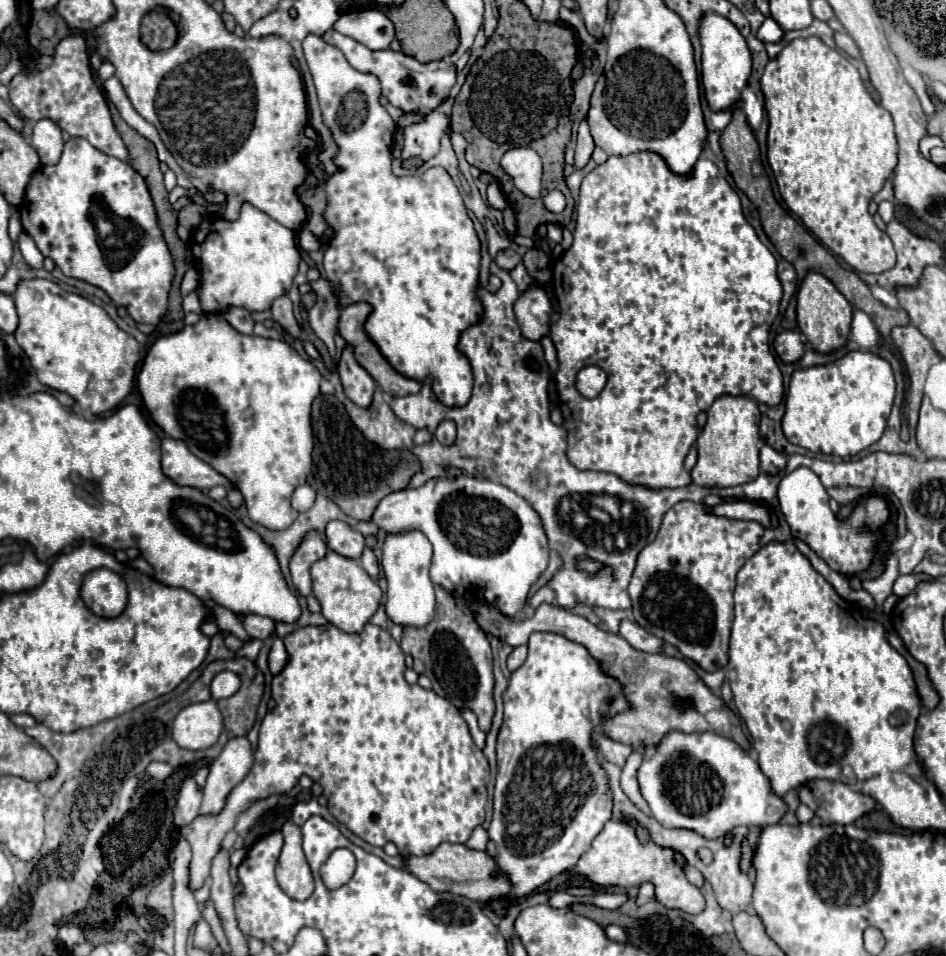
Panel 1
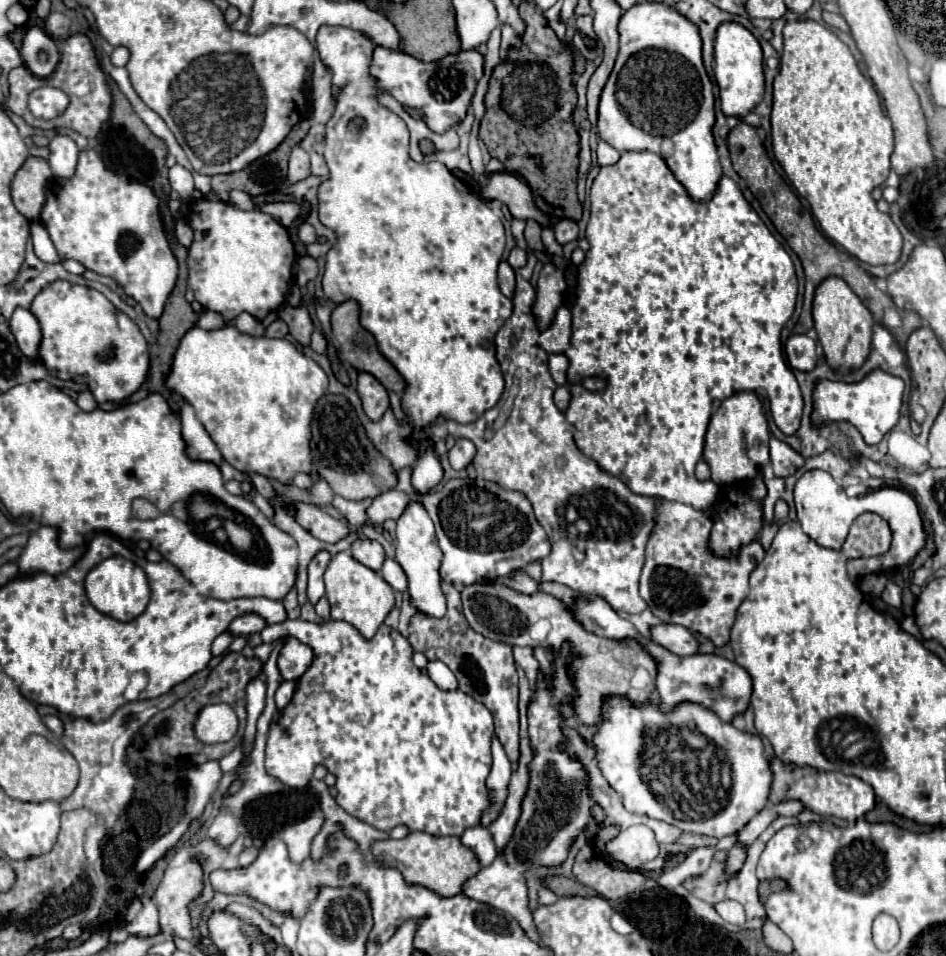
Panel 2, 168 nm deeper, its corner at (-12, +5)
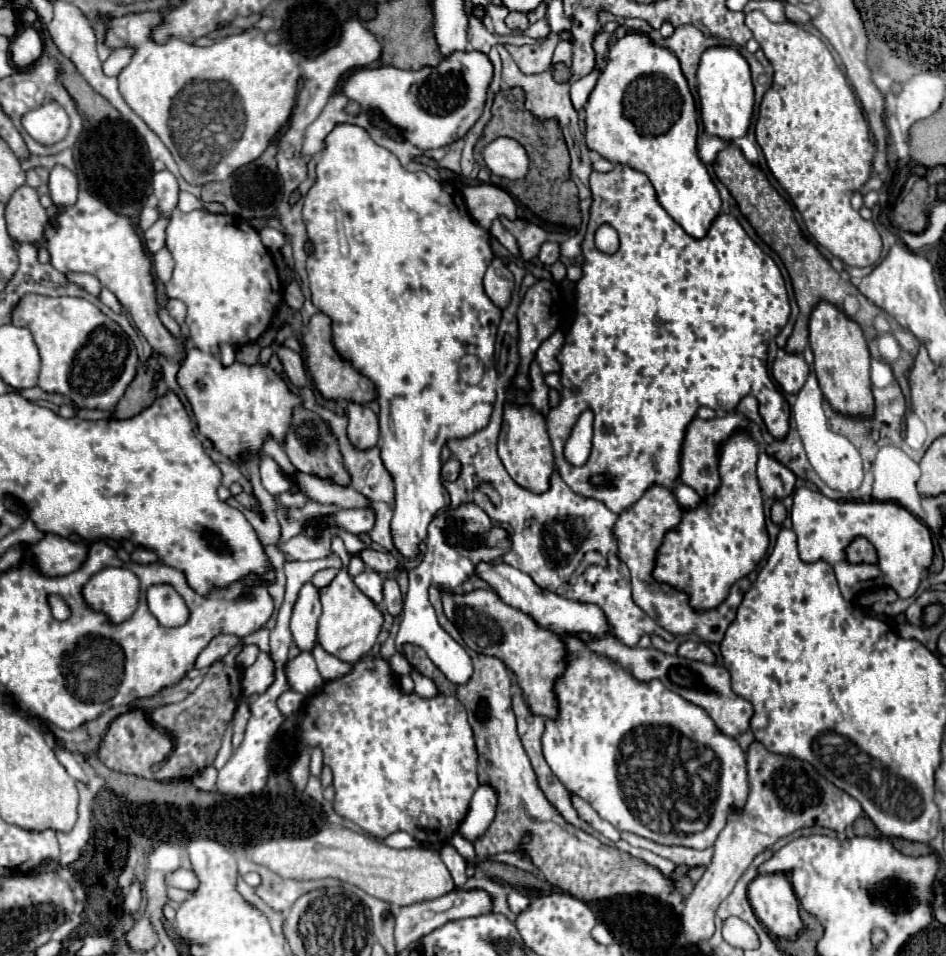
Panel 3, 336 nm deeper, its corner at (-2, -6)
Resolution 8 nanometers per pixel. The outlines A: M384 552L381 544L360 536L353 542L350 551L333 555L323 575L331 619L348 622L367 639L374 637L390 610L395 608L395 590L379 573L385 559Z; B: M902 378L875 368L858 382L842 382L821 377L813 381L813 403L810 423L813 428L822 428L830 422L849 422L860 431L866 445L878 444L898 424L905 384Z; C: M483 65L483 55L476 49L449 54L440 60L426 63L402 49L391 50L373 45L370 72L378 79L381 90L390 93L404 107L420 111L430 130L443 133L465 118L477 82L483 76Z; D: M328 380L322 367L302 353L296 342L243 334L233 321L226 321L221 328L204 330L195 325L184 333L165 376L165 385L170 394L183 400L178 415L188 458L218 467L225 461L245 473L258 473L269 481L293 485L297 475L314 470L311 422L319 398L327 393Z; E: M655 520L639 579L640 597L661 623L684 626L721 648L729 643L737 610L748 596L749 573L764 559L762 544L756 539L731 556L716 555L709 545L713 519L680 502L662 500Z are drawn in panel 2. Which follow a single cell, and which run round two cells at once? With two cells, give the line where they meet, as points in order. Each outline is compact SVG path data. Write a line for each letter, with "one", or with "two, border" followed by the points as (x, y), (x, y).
A: two, border (350, 551), (350, 554), (355, 559), (378, 571)
B: one
C: one
D: two, border (183, 403), (186, 402), (195, 411), (196, 417), (223, 460)
E: one

